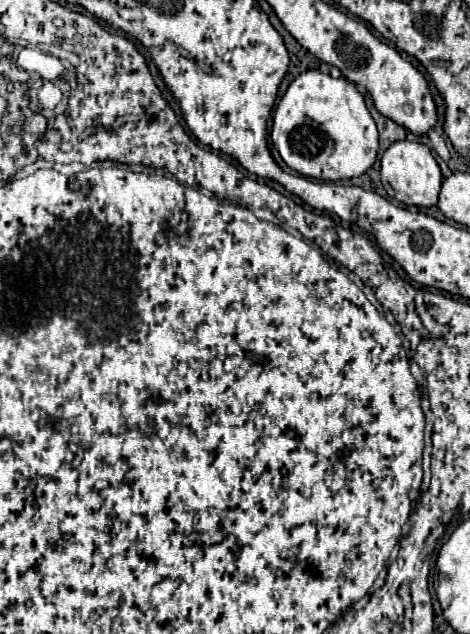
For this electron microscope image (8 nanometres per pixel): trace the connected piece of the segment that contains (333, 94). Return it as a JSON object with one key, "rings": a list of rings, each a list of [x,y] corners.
{"rings":[[[307,70],[289,84],[273,114],[271,140],[289,168],[317,180],[361,176],[373,166],[379,148],[377,126],[357,88],[319,70]]]}

